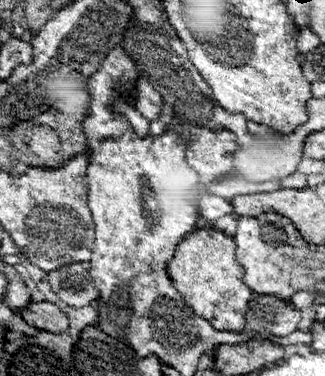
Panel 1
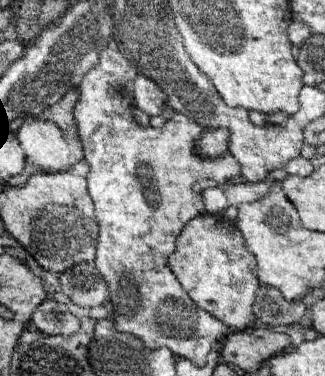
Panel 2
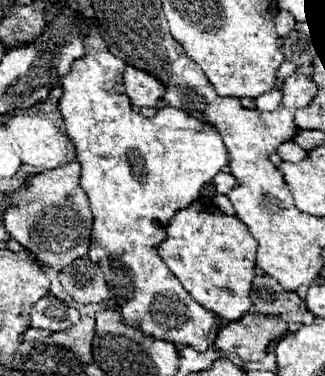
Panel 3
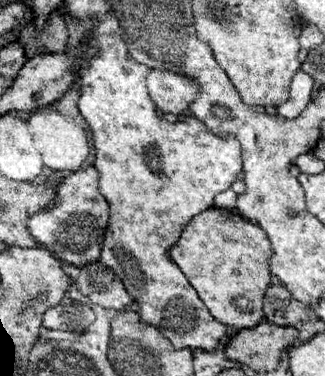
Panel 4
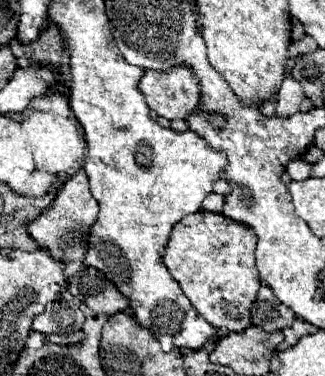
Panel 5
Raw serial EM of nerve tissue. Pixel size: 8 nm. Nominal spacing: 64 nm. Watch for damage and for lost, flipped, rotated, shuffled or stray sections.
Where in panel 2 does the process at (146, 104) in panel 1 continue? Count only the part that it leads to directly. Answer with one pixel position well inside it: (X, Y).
(150, 99)

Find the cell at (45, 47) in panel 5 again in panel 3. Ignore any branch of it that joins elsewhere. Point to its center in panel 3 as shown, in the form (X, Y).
(25, 22)

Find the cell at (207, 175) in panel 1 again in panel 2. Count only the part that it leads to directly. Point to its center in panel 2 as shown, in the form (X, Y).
(214, 143)

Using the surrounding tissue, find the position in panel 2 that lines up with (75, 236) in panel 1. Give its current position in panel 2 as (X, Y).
(79, 235)

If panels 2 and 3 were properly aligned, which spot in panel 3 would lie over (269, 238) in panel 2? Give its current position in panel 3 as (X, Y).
(263, 225)

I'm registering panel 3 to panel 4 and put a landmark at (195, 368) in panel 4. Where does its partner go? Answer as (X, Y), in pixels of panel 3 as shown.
(183, 361)

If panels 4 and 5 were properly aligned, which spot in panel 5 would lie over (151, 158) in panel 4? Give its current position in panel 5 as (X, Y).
(141, 161)

